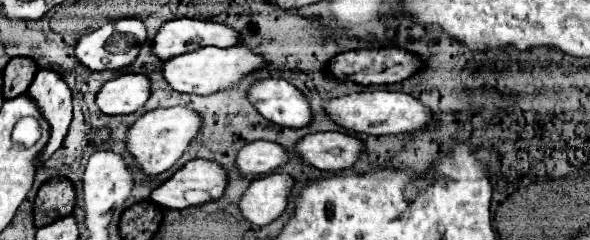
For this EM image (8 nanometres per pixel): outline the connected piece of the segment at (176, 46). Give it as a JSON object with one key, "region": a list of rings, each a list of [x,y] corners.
{"region":[[[180,18],[166,22],[156,38],[152,40],[154,54],[162,60],[170,60],[178,54],[192,52],[202,46],[218,46],[228,48],[236,46],[240,40],[240,34],[232,30],[230,26],[224,26],[222,22],[212,20],[192,20],[192,18]]]}

